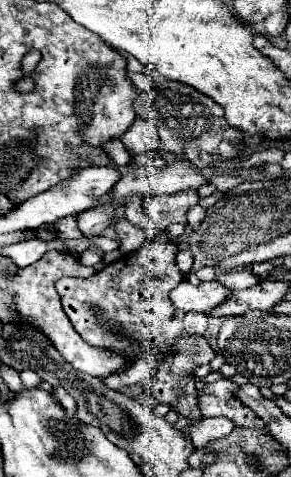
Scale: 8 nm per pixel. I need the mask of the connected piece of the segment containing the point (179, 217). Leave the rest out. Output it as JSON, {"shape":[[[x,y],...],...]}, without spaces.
{"shape":[[[195,189],[179,191],[175,195],[163,197],[146,197],[143,199],[143,209],[157,229],[167,229],[171,223],[187,223],[187,209],[199,203],[199,195]]]}

